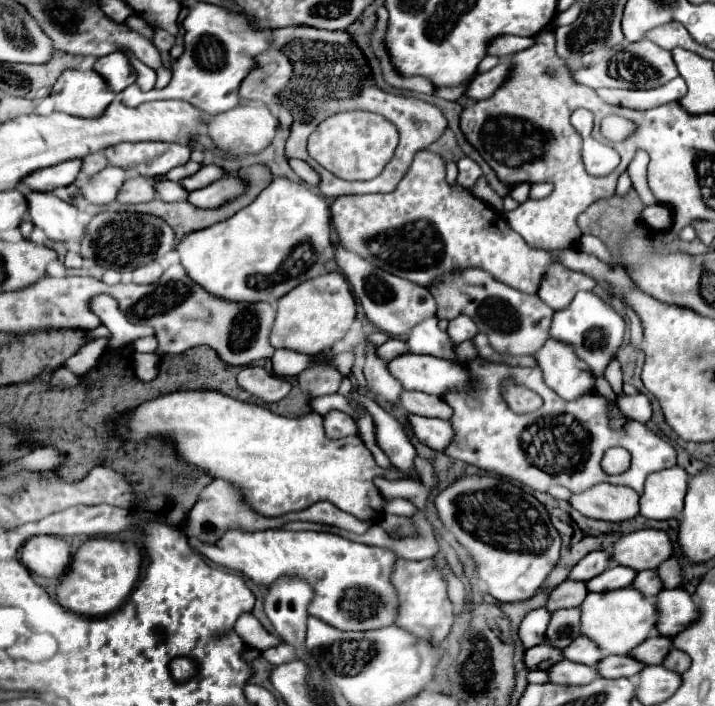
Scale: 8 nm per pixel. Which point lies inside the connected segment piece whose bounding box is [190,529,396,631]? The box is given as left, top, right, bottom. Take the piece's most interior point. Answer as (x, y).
(351, 582)

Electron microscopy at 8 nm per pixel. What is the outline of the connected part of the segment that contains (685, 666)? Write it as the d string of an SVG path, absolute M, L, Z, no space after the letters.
M670 649L668 651L668 655L664 657L664 661L662 661L662 665L666 667L666 669L672 669L672 671L676 671L676 673L686 673L688 669L690 669L690 665L692 665L692 659L690 659L690 655L688 653L684 653L684 651L680 651L680 649Z

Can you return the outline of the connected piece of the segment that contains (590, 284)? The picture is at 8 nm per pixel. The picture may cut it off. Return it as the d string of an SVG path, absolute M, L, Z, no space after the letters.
M556 263L550 267L550 271L546 271L538 297L554 311L560 311L570 305L570 301L578 291L592 291L594 287L596 281L592 277L580 271L572 271L562 263Z

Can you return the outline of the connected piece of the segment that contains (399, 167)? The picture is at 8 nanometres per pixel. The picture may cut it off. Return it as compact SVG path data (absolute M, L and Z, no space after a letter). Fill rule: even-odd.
M282 27L272 31L270 47L254 57L254 67L240 83L240 97L258 101L258 103L276 103L288 107L294 121L290 127L290 137L286 141L286 157L288 159L302 159L320 175L318 189L328 197L340 195L364 195L364 193L390 193L398 181L404 177L410 161L414 159L416 151L428 149L434 141L442 137L448 127L446 117L442 111L416 97L394 95L382 91L372 77L370 63L362 49L352 41L348 31L328 31L328 29L314 29L314 27ZM342 111L370 111L378 113L390 123L396 125L399 143L393 158L384 171L370 181L344 181L334 177L328 169L322 169L306 151L306 141L310 133L322 123L326 117L332 117Z

